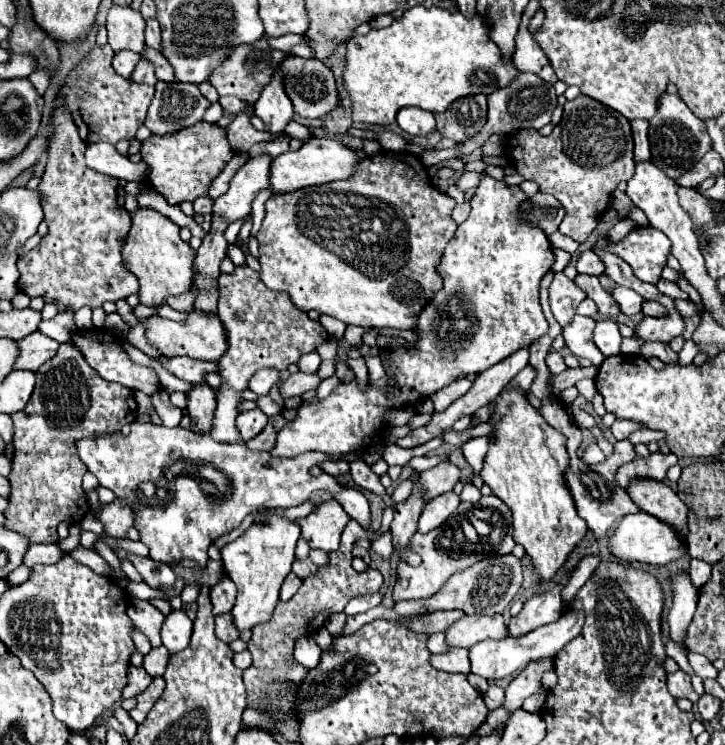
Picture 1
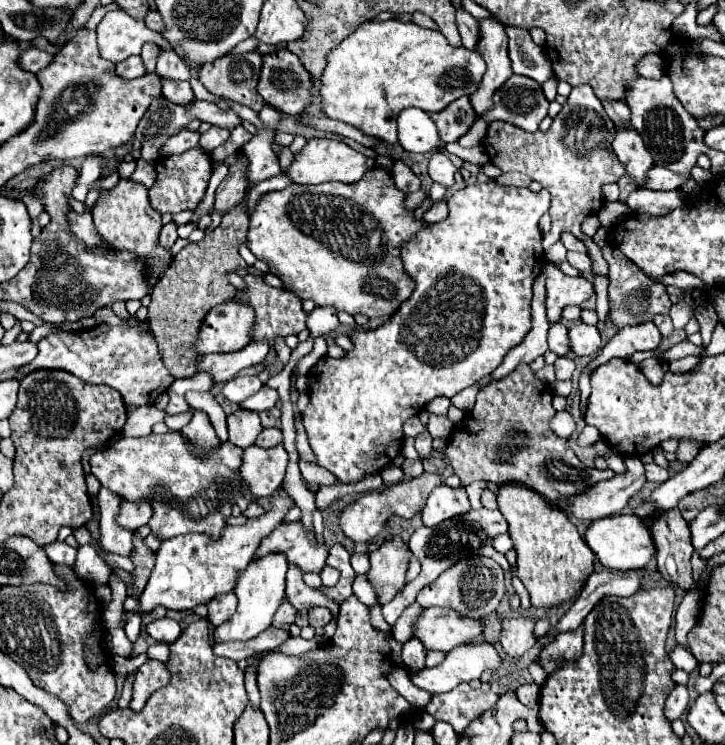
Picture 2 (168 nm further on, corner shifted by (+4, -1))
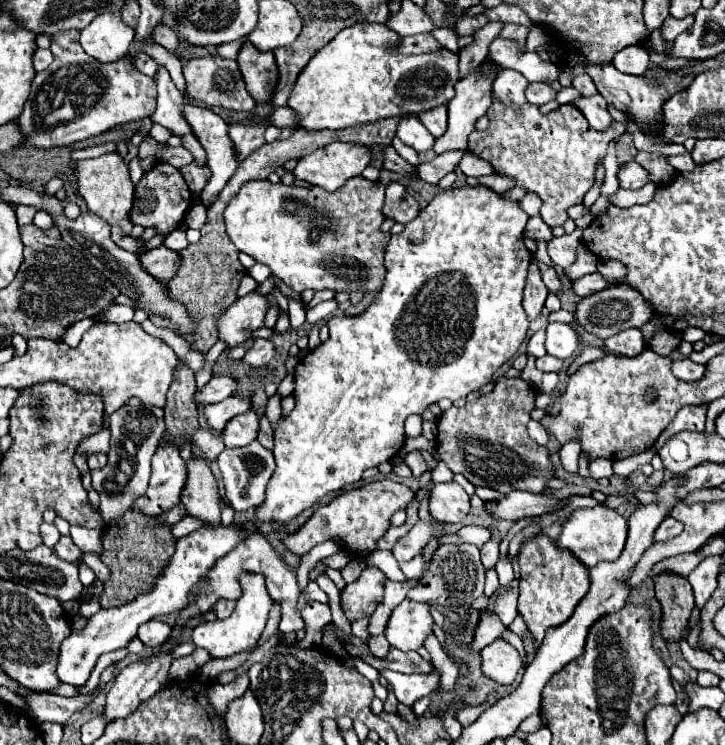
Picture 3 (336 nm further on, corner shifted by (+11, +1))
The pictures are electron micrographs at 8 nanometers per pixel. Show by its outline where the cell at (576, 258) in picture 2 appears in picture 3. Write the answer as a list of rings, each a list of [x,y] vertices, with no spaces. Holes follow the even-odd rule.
[[[576,229],[572,235],[562,235],[562,237],[554,237],[552,241],[548,241],[550,261],[562,269],[572,265],[576,257],[576,247],[582,241],[582,234],[583,229]]]

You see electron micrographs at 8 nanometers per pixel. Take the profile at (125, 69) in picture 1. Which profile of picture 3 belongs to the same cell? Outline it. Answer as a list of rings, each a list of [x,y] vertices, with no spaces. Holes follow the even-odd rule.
[[[138,53],[136,59],[134,59],[134,65],[140,73],[144,73],[148,77],[154,77],[156,71],[158,71],[158,63],[148,53]]]

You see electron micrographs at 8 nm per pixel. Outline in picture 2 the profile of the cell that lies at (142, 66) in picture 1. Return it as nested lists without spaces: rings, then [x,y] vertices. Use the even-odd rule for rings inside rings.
[[[147,43],[143,45],[143,51],[141,51],[141,59],[143,59],[143,65],[147,65],[147,73],[155,73],[155,59],[159,55],[159,49],[155,43]]]

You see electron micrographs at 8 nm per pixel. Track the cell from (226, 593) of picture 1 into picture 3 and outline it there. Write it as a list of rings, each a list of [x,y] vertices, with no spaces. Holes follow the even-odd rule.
[[[222,599],[222,601],[218,601],[218,603],[216,603],[214,613],[216,613],[216,617],[218,617],[218,619],[226,619],[226,617],[230,617],[230,615],[232,615],[234,607],[236,607],[236,601]]]

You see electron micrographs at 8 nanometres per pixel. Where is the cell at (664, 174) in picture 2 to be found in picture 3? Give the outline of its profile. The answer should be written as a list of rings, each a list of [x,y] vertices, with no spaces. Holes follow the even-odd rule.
[[[628,161],[618,169],[618,181],[622,189],[640,189],[650,179],[648,173],[636,161]]]

